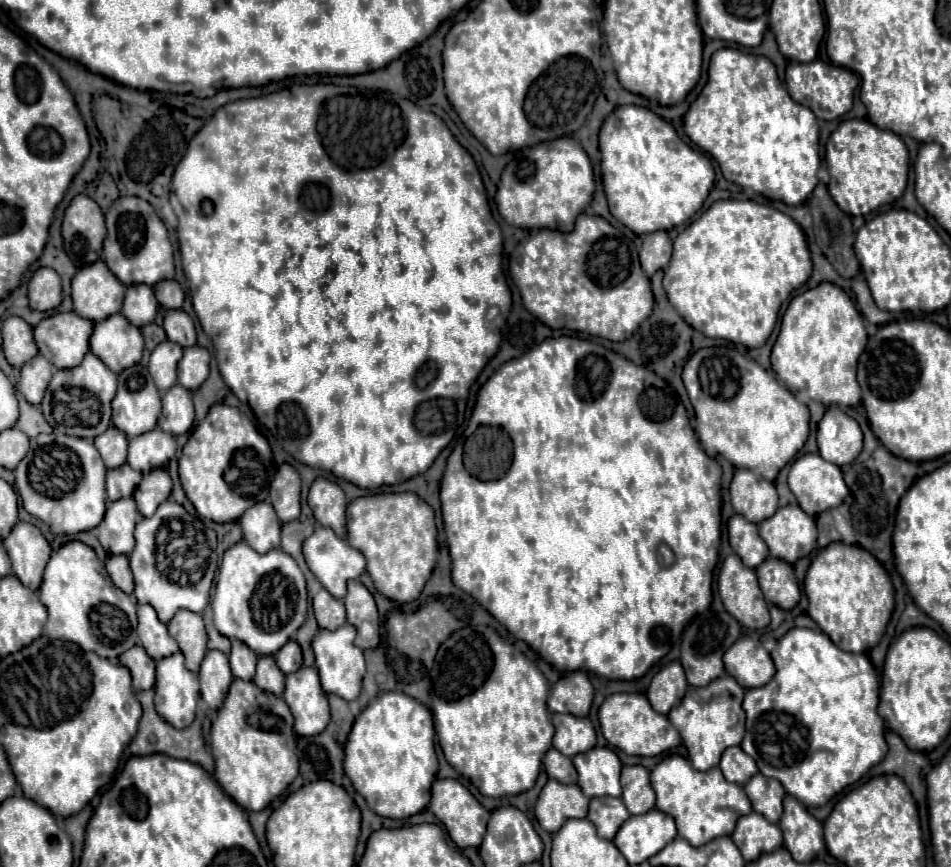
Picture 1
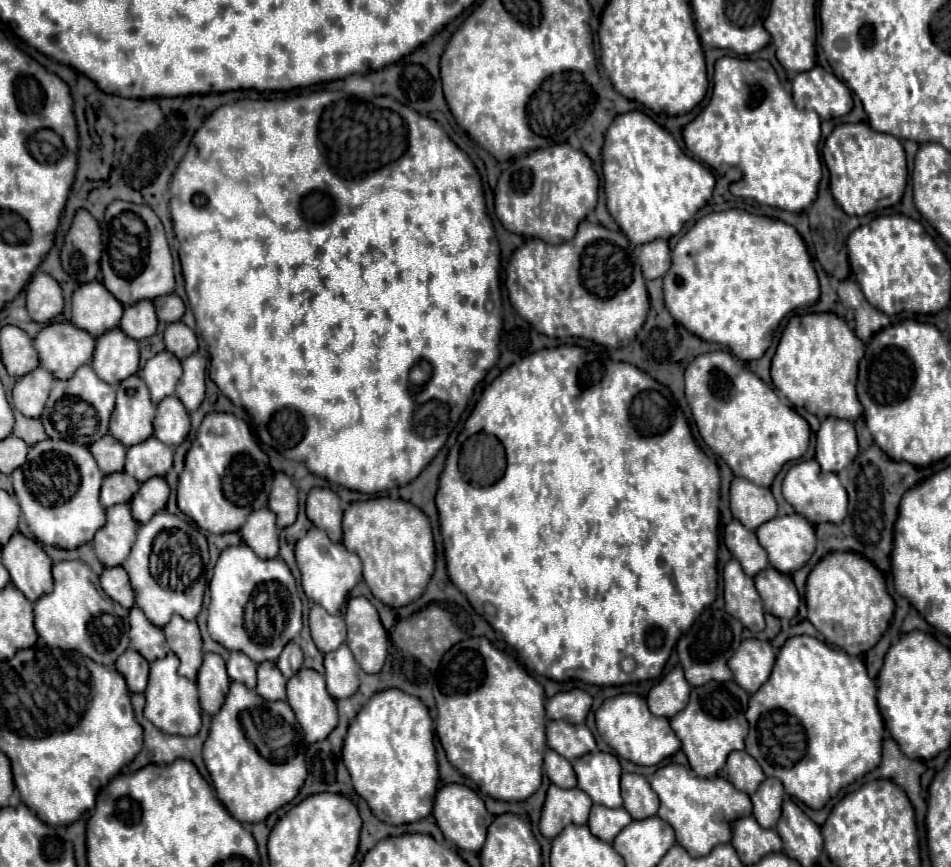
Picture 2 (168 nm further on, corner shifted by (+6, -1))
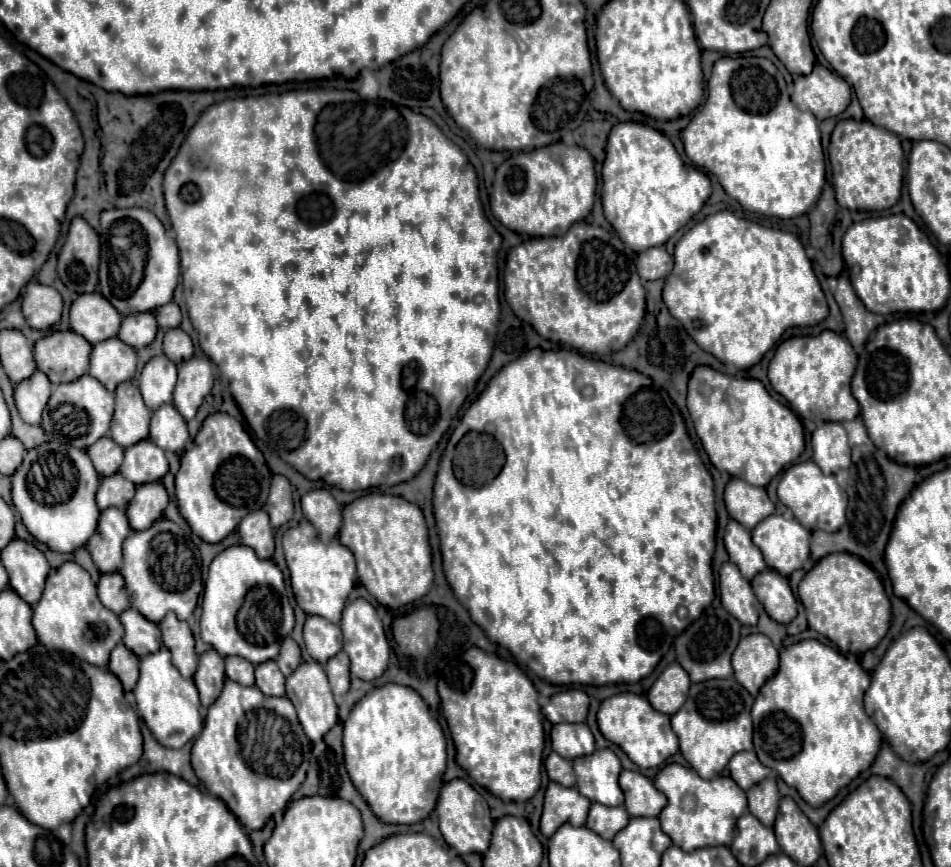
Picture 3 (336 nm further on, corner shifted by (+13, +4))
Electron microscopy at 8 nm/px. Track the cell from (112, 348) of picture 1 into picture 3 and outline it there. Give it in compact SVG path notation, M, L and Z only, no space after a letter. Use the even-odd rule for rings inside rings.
M108 338L108 342L98 342L92 346L90 370L106 390L114 392L120 382L126 382L136 372L136 350L120 342L120 338Z

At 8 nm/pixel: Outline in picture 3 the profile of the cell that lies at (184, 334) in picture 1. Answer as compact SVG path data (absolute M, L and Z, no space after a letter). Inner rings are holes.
M172 328L172 330L168 330L168 332L164 334L164 354L166 354L172 362L176 362L176 364L192 358L194 346L192 346L190 336L188 336L182 328Z

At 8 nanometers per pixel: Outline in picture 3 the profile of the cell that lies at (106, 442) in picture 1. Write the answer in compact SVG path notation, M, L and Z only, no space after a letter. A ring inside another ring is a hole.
M104 436L98 442L94 442L92 446L88 446L86 452L100 476L116 474L122 462L122 454L124 454L122 446L118 446L110 436Z

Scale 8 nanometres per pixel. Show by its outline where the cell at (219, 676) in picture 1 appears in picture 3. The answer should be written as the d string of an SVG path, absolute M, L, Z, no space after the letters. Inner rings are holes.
M208 650L198 660L198 670L194 674L194 684L200 692L200 702L208 708L222 692L224 686L224 658L216 650Z

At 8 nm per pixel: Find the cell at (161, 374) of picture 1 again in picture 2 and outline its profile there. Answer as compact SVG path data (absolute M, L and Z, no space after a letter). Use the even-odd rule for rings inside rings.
M169 351L157 353L147 361L143 369L143 381L151 391L151 401L159 403L175 393L175 385L181 377L181 361Z

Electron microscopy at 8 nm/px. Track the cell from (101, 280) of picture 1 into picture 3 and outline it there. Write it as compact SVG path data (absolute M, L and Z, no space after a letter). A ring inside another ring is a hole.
M100 292L80 294L70 306L70 328L74 332L78 332L80 336L84 336L90 344L96 344L96 342L116 336L120 322L122 322L122 314L118 310L112 310L112 304Z

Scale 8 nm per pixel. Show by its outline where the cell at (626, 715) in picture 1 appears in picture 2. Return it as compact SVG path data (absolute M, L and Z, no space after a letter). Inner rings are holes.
M617 695L607 699L595 713L595 723L597 723L597 731L603 737L603 741L607 745L613 747L613 751L635 763L635 765L643 765L643 767L651 767L651 765L659 765L661 761L665 761L667 757L675 755L681 749L681 741L679 737L673 733L669 719L667 717L655 717L651 715L647 701L639 695Z

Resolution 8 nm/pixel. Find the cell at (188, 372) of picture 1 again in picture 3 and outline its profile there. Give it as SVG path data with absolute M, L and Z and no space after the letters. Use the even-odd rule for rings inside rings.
M194 356L188 362L178 364L178 382L172 402L186 420L194 418L204 396L212 390L212 384L214 384L212 362L206 356L202 358Z

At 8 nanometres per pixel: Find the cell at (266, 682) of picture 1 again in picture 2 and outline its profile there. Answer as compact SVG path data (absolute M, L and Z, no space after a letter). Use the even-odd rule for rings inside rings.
M263 661L257 669L257 693L267 701L279 701L285 699L285 683L287 679L281 675L277 665L273 661Z

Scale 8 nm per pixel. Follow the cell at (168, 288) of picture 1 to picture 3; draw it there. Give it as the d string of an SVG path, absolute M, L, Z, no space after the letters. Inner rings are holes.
M168 302L164 306L160 306L160 310L154 310L156 322L160 328L168 330L168 328L178 328L180 324L180 308L176 302Z

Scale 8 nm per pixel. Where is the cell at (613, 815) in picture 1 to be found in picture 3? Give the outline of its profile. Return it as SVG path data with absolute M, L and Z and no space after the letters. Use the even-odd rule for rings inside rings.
M592 802L586 826L598 836L612 840L614 834L628 824L628 820L630 816L622 806L604 806L604 804Z

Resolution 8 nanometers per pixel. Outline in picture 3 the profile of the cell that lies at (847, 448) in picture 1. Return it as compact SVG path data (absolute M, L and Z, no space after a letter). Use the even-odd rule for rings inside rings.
M824 422L812 432L812 460L824 474L834 474L850 466L848 448L848 436L840 422Z

